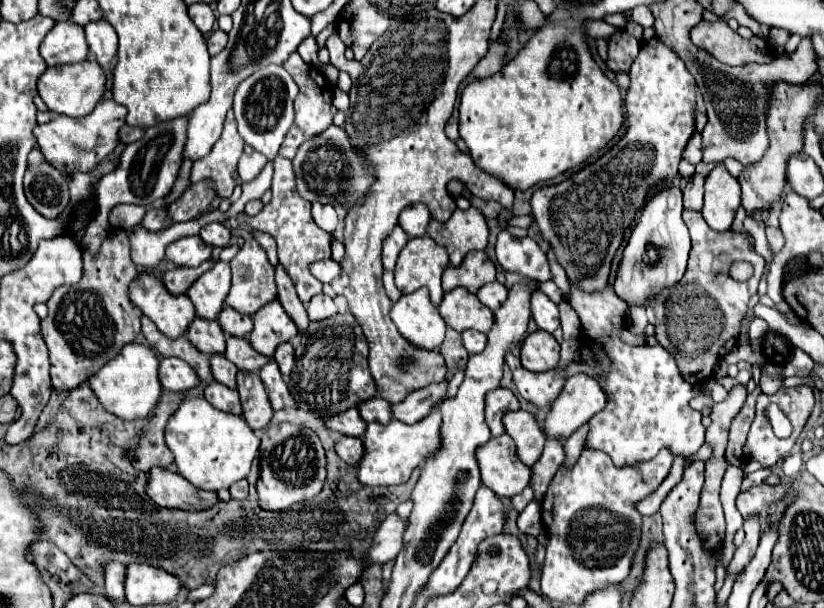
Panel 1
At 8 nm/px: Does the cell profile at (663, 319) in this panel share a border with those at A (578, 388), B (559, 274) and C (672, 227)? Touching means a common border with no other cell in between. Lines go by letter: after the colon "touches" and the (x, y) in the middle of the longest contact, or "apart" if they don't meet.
A: apart
B: apart
C: touches (686, 262)

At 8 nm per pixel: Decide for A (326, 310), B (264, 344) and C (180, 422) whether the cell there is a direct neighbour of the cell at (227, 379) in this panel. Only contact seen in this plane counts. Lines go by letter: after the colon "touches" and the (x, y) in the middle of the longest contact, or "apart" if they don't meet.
A: apart
B: apart
C: apart

